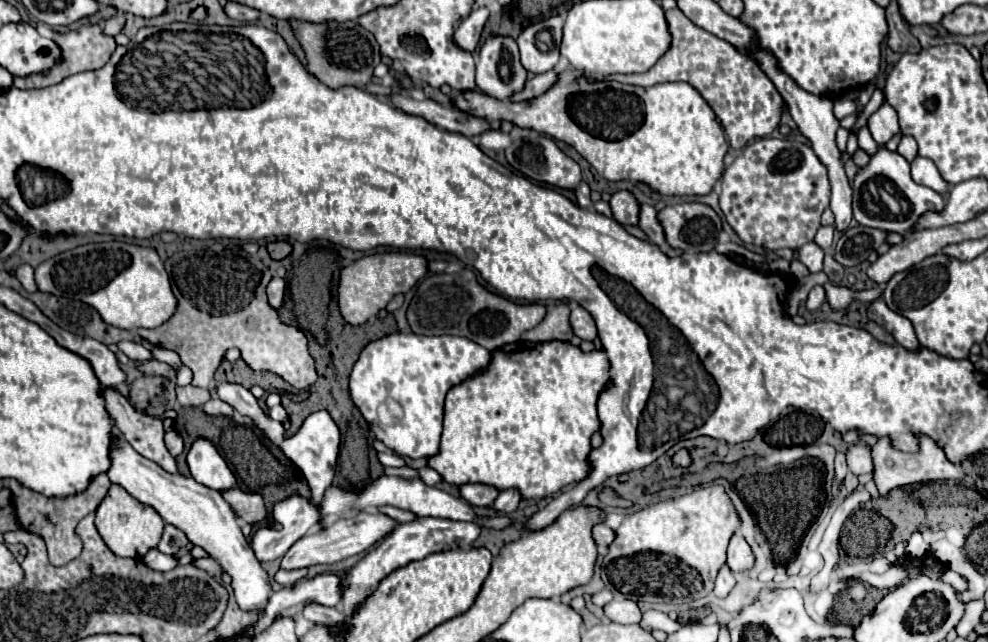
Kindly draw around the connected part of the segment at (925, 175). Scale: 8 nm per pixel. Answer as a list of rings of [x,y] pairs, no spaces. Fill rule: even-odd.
[[[915,157],[915,161],[911,163],[911,177],[915,183],[925,185],[933,191],[937,191],[939,195],[945,195],[949,191],[949,183],[941,177],[941,173],[937,171],[937,165],[933,165],[933,161],[925,159],[925,157]]]

